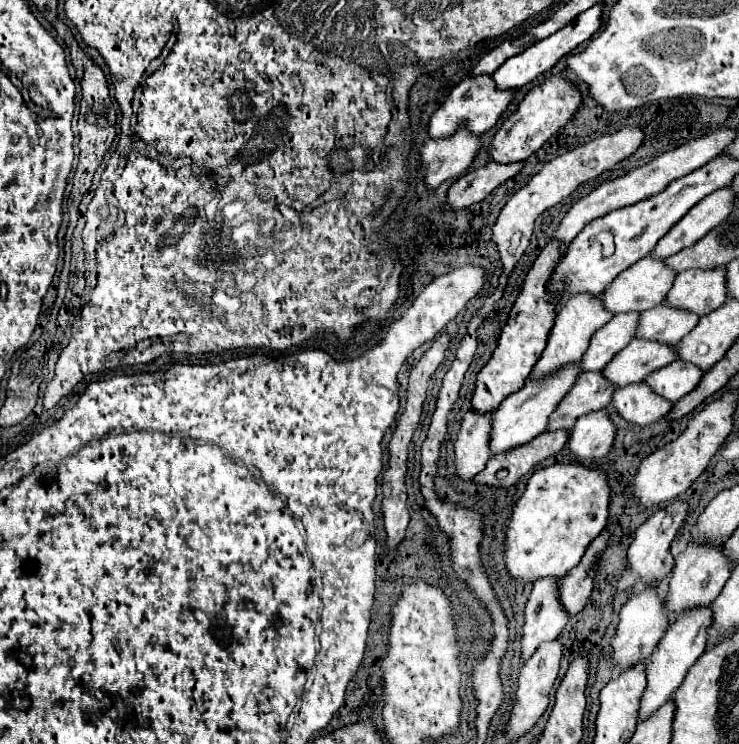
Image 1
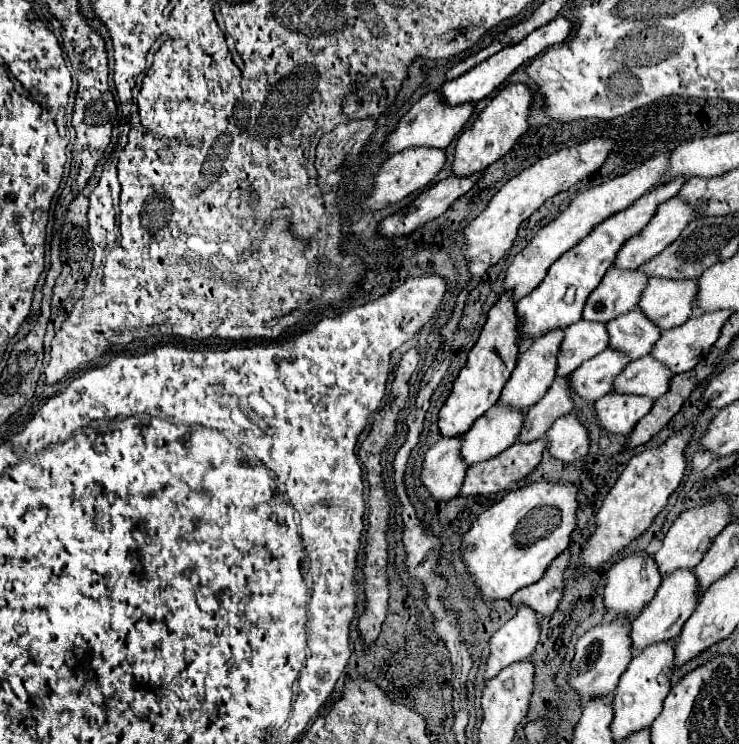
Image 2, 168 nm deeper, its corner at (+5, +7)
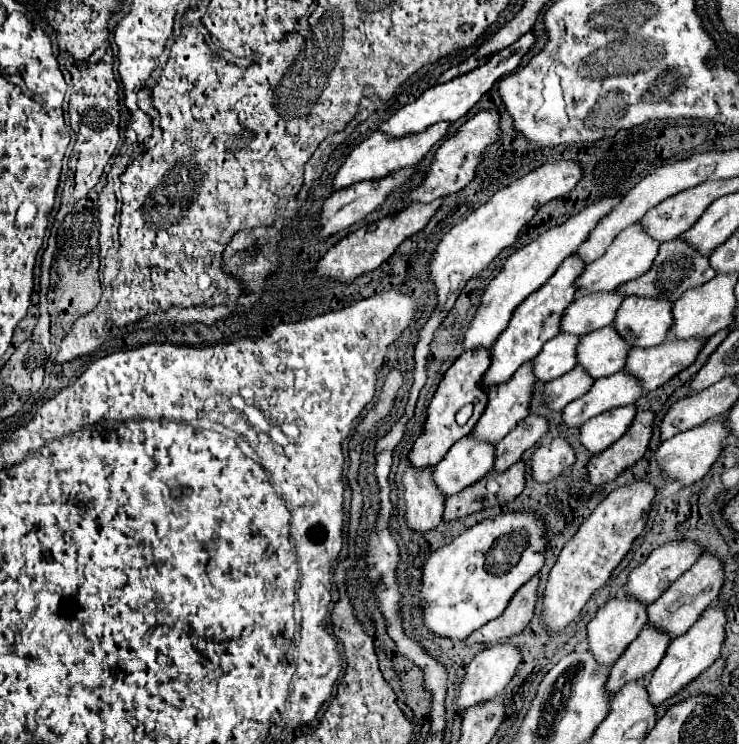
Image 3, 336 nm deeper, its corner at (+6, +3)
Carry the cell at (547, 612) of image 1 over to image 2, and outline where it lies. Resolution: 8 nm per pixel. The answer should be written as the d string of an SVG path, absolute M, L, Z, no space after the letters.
M521 605L517 615L509 619L489 639L489 655L483 679L495 677L503 667L529 659L539 643L539 617L529 607Z

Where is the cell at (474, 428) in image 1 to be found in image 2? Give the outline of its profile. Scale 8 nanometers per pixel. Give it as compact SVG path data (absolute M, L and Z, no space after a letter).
M445 437L425 453L419 479L435 501L449 501L457 497L463 485L467 467L459 455L459 445L461 437Z

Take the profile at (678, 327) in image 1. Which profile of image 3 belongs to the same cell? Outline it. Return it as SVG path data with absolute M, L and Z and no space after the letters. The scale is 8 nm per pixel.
M614 325L602 327L598 331L592 331L590 335L584 335L578 345L578 363L586 367L586 371L594 377L606 377L616 371L622 371L626 365L626 359L630 355L632 343L626 341L618 331L614 331Z

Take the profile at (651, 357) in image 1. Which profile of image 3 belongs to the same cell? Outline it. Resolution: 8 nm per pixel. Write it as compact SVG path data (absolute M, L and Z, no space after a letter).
M576 365L570 373L546 383L544 393L546 393L546 403L556 409L562 411L568 403L572 403L574 399L586 395L590 391L590 387L594 385L592 375L586 373L584 367Z

